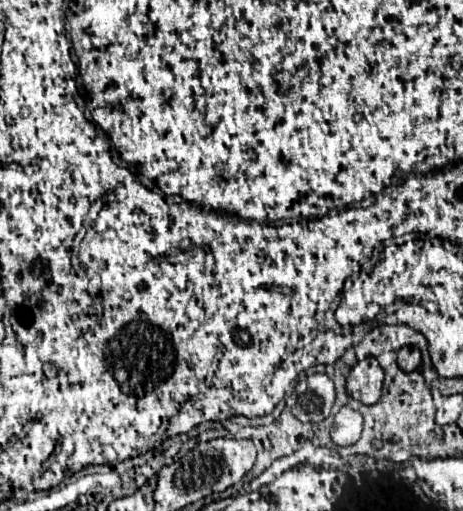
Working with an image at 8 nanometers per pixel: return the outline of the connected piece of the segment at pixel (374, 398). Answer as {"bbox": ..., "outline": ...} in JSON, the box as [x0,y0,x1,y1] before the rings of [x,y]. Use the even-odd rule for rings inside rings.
{"bbox":[347,357,383,405],"outline":[[[375,357],[359,361],[347,377],[347,393],[365,405],[373,405],[379,401],[381,387],[383,387],[383,369]]]}

